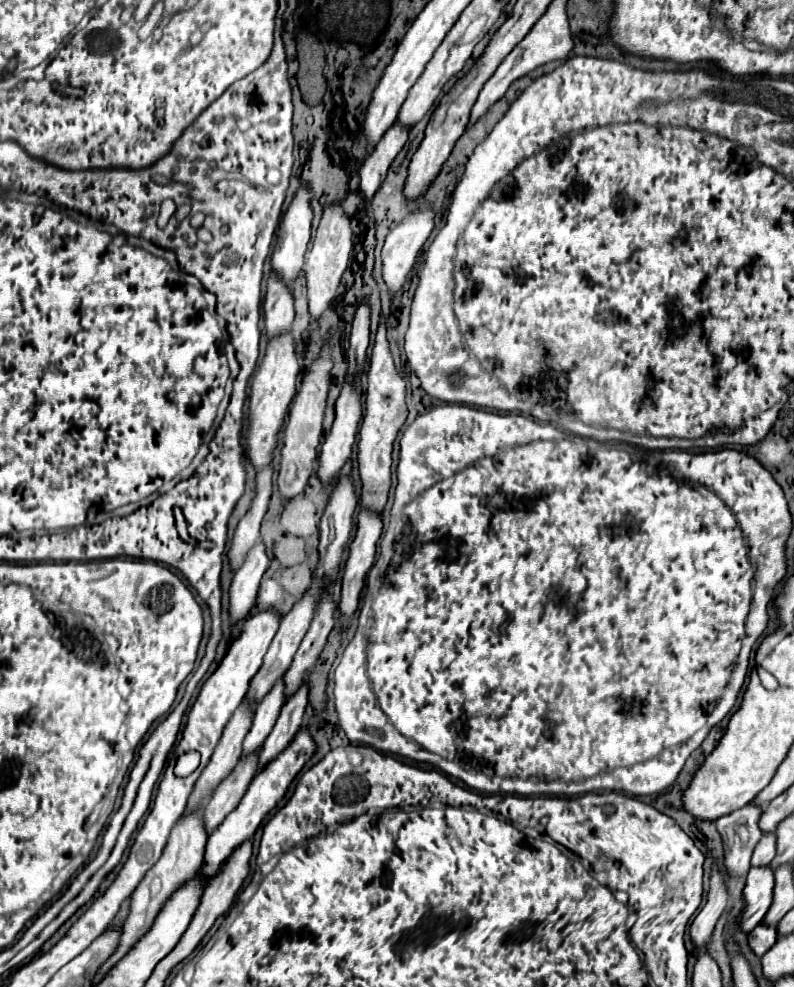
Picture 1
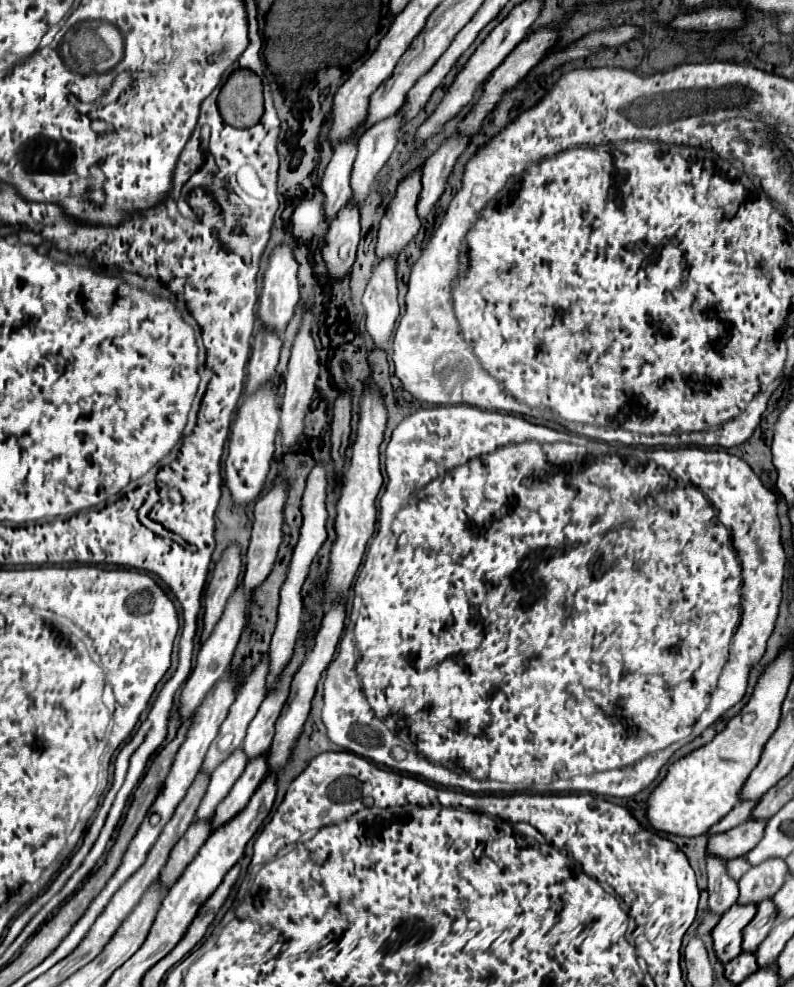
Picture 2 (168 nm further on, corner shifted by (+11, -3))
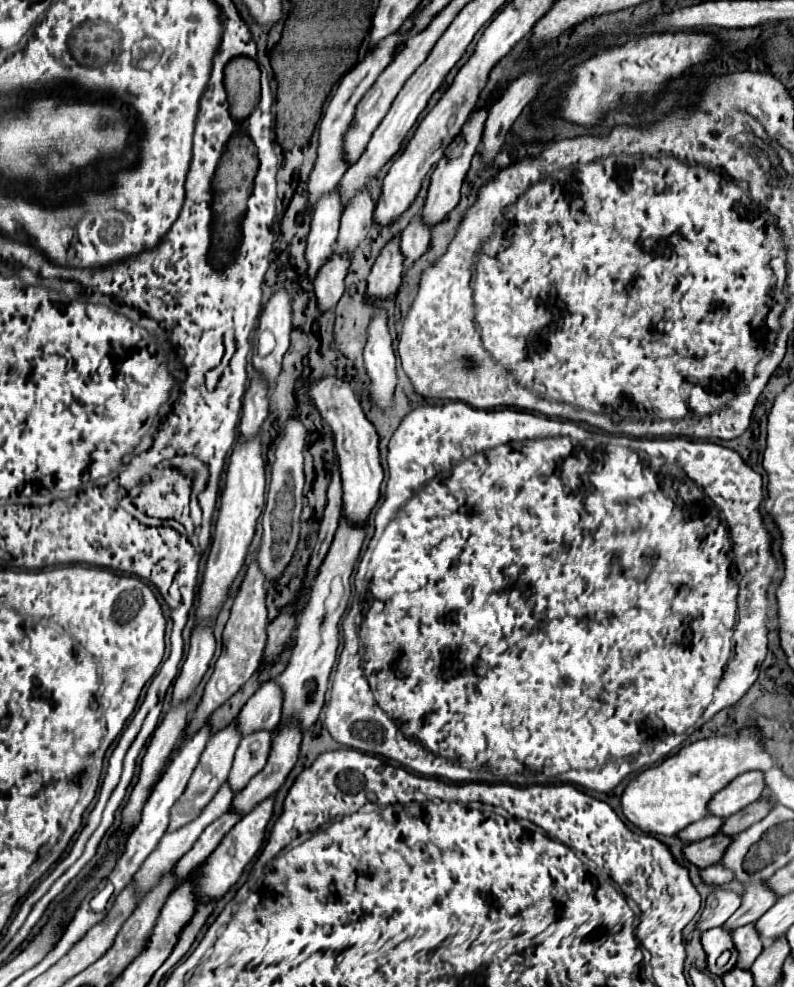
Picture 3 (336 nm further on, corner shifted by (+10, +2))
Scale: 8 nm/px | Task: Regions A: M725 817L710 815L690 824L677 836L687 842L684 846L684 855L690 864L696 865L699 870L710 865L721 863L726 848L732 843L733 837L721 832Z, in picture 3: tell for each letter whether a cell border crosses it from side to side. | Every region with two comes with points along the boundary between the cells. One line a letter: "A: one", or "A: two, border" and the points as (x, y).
A: two, border (720, 832), (718, 831), (699, 840), (687, 842)

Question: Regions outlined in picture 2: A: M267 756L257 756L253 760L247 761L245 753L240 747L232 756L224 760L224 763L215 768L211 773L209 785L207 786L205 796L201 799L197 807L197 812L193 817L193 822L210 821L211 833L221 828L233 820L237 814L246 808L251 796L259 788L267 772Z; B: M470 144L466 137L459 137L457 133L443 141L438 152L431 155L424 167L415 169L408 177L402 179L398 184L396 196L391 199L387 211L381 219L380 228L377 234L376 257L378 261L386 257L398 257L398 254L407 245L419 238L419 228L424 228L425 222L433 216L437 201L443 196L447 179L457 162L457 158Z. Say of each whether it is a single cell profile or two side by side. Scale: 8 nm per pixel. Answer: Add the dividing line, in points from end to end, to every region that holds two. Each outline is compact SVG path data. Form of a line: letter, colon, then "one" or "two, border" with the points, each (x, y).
A: two, border (248, 761), (228, 793), (216, 806), (210, 820)
B: two, border (422, 169), (420, 177), (421, 187), (415, 208), (416, 215), (423, 224)

